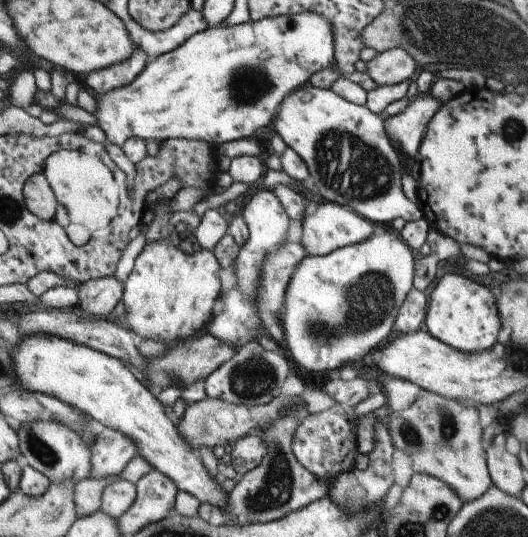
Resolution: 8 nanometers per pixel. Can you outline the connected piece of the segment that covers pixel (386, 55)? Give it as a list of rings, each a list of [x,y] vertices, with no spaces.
[[[393,48],[380,52],[379,55],[367,62],[367,73],[371,74],[380,86],[392,86],[416,78],[419,71],[418,61],[403,48]]]

